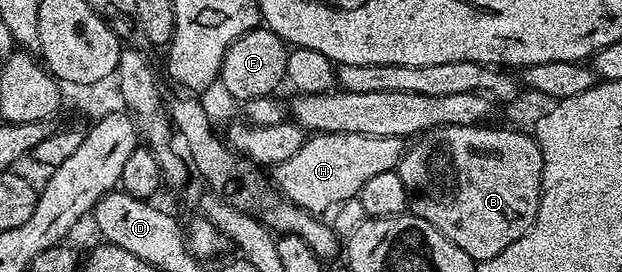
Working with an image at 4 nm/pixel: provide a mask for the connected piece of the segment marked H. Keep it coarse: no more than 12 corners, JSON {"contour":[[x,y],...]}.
{"contour":[[310,134],[273,168],[278,193],[315,216],[397,170],[396,136]]}

